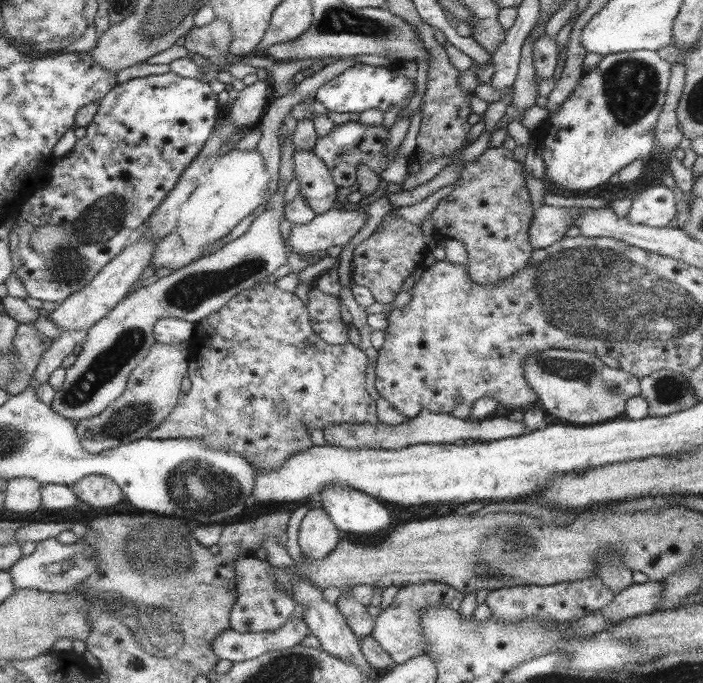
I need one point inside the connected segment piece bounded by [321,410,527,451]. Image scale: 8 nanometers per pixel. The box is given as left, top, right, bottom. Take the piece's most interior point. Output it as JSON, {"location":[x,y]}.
{"location":[427,428]}

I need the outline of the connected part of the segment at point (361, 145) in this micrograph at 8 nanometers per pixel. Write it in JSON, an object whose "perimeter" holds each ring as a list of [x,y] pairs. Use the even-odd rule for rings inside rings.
{"perimeter":[[[359,120],[348,121],[343,124],[334,125],[332,130],[325,137],[316,141],[314,151],[319,155],[320,160],[330,169],[330,176],[335,185],[344,188],[344,186],[354,186],[358,181],[359,166],[365,165],[372,173],[380,176],[380,173],[393,163],[393,159],[398,155],[398,151],[392,151],[390,154],[384,152],[385,142],[389,137],[389,128],[384,125],[370,126],[362,124]]]}

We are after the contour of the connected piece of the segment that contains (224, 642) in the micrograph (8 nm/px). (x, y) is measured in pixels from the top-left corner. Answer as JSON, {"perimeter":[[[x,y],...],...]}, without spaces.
{"perimeter":[[[302,618],[288,620],[276,630],[263,633],[241,633],[230,628],[216,638],[215,655],[221,665],[249,661],[271,651],[292,649],[309,634],[308,625]]]}

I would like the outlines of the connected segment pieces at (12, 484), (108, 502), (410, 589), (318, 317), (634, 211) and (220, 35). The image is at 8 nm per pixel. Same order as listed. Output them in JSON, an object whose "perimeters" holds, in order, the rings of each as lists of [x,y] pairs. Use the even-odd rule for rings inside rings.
{"perimeters":[[[[13,478],[8,482],[5,509],[16,514],[30,514],[42,506],[41,485],[35,478]]],[[[89,474],[70,485],[76,497],[89,507],[102,509],[115,506],[124,500],[124,493],[108,476]]],[[[425,582],[424,584],[404,584],[399,587],[393,604],[389,605],[375,619],[375,630],[371,636],[376,639],[380,647],[392,657],[396,665],[410,661],[430,648],[428,639],[424,636],[419,616],[428,607],[452,607],[459,610],[465,595],[455,588],[441,582]]],[[[319,288],[309,292],[308,310],[314,320],[316,334],[330,346],[349,342],[347,325],[340,317],[339,296],[328,296]]],[[[662,184],[646,187],[633,203],[627,217],[635,223],[653,227],[669,227],[676,216],[674,191]]],[[[215,18],[211,24],[195,28],[191,34],[186,34],[184,48],[190,54],[200,54],[214,66],[228,65],[226,54],[230,52],[232,26],[226,20]]]]}

